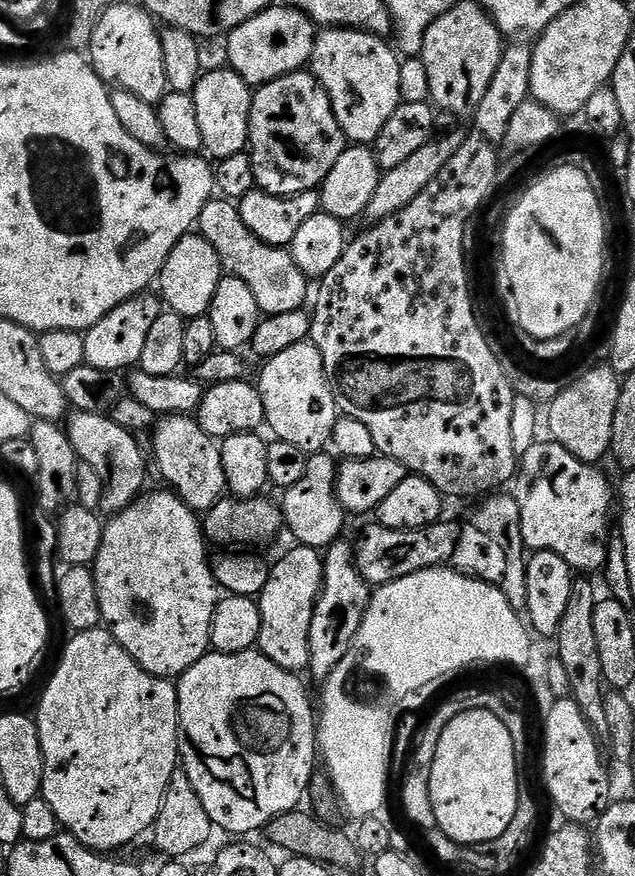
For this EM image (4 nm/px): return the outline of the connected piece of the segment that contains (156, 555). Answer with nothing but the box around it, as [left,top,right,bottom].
[94,490,218,678]

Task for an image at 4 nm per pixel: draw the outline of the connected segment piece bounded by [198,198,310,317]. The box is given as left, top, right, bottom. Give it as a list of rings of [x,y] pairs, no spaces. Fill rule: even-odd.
[[[213,198],[202,210],[198,225],[199,235],[214,246],[220,259],[221,269],[229,276],[236,276],[250,286],[254,299],[258,301],[261,313],[265,317],[278,314],[290,314],[305,307],[304,299],[309,299],[309,277],[298,270],[291,251],[288,248],[275,248],[262,238],[254,238],[250,234],[246,222],[242,222],[239,207],[227,198]]]

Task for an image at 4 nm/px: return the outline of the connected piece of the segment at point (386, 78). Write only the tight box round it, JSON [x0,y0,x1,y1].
[310,28,402,145]

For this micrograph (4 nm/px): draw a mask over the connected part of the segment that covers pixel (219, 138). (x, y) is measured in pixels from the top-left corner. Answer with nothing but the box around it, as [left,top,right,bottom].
[190,68,253,162]

